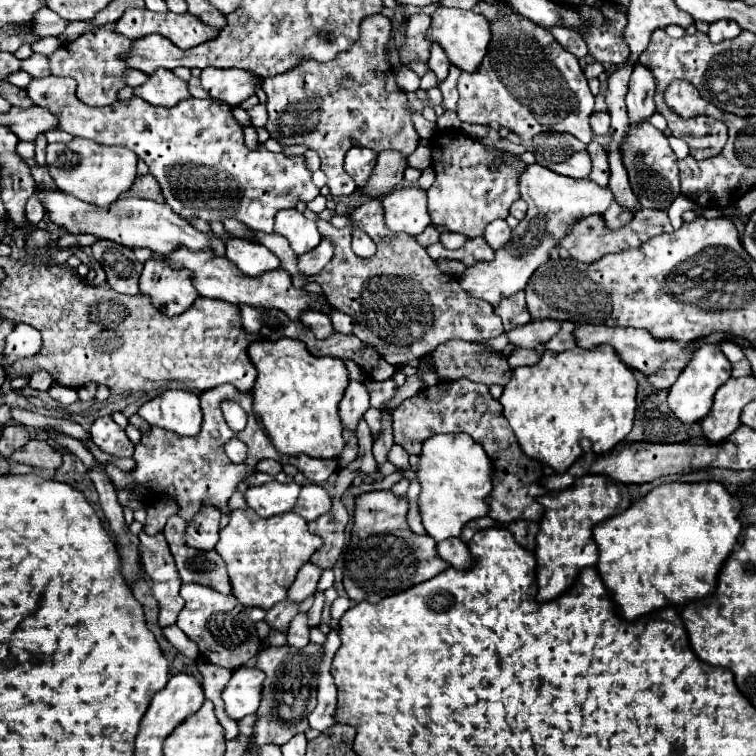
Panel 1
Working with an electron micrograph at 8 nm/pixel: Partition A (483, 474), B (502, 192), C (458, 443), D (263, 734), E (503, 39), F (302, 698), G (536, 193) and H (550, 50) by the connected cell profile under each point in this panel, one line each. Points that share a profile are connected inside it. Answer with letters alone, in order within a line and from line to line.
A C
B
D F
E H
G

